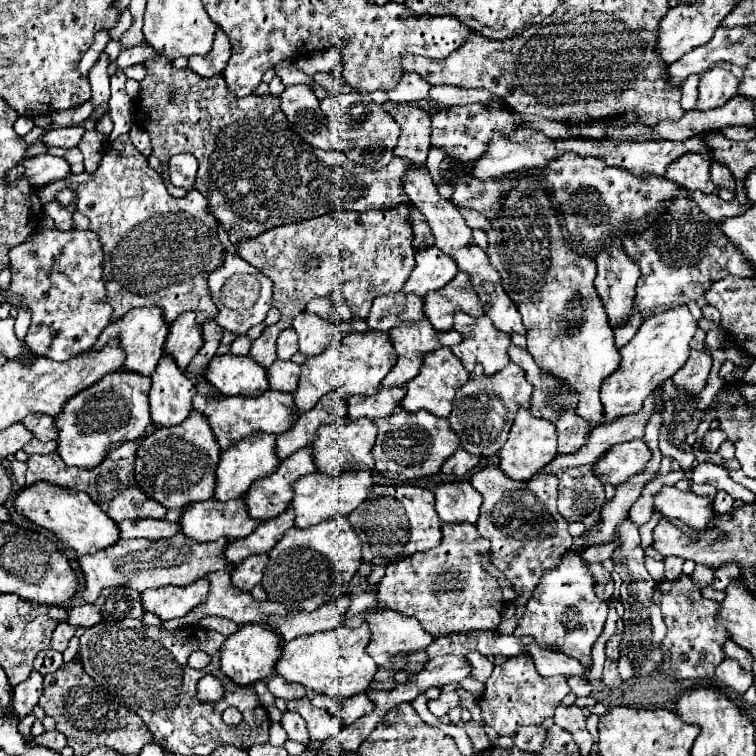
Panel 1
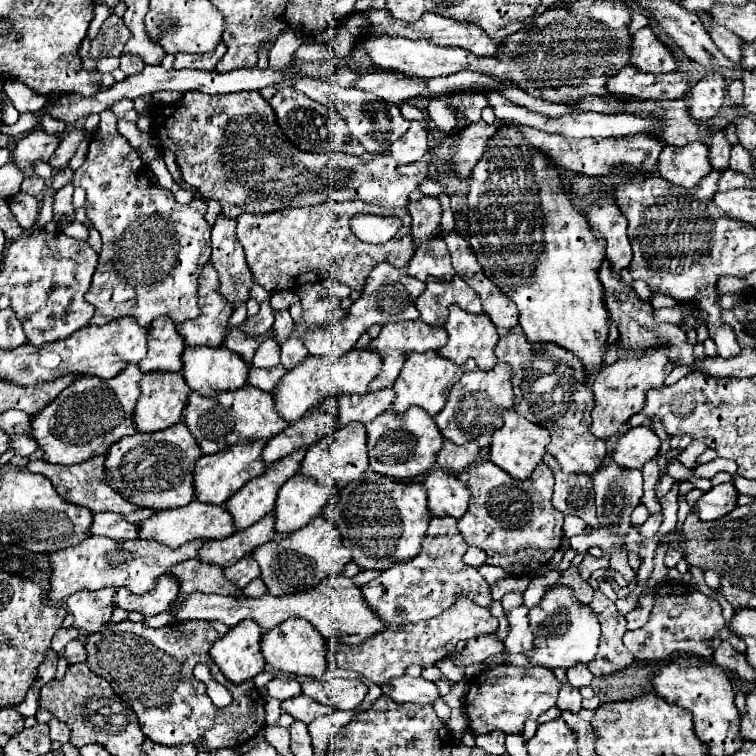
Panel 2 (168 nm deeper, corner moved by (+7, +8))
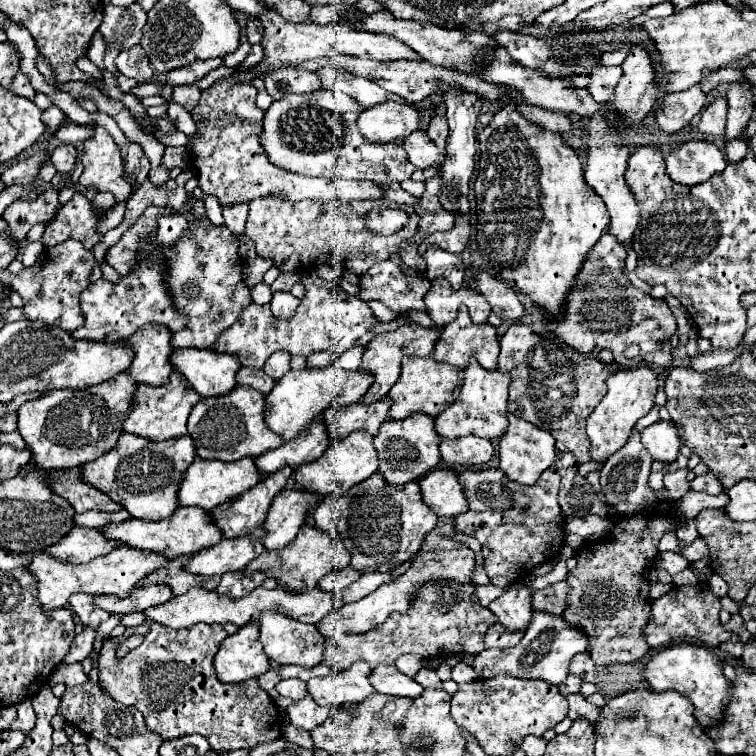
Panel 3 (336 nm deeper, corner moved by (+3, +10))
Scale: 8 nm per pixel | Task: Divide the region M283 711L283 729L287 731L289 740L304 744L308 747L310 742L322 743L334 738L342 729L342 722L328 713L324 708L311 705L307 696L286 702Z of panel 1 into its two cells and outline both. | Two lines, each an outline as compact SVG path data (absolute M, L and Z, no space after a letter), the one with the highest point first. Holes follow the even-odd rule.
M307 696L296 700L288 700L286 703L288 712L295 712L304 718L312 743L326 742L329 738L334 738L336 734L339 734L342 729L340 720L324 708L311 705L311 701Z
M283 711L282 722L280 723L283 726L283 729L287 731L287 736L289 740L295 740L295 742L304 744L305 747L308 747L310 744L310 732L304 718L300 714L295 712Z

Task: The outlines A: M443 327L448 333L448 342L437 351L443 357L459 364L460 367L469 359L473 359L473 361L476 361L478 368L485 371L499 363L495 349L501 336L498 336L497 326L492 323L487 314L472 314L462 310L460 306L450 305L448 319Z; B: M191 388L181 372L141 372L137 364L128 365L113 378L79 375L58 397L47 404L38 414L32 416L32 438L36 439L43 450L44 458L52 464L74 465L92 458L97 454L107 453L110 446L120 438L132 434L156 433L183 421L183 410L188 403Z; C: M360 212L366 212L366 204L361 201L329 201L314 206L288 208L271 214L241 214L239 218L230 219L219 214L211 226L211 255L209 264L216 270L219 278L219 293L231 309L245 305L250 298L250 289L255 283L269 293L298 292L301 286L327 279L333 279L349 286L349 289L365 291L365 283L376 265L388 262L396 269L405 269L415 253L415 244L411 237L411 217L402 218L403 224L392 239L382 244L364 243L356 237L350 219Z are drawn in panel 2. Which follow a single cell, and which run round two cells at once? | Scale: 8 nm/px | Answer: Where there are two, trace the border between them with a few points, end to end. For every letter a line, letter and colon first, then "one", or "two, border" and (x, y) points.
A: one
B: two, border (143, 373), (138, 383), (140, 391), (132, 414), (133, 423), (137, 431)
C: two, border (236, 219), (235, 237), (243, 249), (247, 265), (255, 282)

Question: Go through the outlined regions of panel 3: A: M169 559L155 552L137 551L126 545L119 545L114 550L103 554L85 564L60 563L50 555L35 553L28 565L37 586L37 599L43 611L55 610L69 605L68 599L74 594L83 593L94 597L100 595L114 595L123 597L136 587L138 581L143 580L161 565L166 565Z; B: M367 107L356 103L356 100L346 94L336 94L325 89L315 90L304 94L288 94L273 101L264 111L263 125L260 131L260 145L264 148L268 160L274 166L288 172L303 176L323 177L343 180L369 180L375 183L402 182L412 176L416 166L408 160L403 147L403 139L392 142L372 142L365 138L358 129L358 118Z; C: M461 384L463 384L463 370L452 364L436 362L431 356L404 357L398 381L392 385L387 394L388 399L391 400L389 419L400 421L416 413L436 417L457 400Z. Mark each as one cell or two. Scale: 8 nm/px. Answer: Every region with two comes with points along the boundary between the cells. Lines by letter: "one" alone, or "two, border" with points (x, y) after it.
A: one
B: one
C: one

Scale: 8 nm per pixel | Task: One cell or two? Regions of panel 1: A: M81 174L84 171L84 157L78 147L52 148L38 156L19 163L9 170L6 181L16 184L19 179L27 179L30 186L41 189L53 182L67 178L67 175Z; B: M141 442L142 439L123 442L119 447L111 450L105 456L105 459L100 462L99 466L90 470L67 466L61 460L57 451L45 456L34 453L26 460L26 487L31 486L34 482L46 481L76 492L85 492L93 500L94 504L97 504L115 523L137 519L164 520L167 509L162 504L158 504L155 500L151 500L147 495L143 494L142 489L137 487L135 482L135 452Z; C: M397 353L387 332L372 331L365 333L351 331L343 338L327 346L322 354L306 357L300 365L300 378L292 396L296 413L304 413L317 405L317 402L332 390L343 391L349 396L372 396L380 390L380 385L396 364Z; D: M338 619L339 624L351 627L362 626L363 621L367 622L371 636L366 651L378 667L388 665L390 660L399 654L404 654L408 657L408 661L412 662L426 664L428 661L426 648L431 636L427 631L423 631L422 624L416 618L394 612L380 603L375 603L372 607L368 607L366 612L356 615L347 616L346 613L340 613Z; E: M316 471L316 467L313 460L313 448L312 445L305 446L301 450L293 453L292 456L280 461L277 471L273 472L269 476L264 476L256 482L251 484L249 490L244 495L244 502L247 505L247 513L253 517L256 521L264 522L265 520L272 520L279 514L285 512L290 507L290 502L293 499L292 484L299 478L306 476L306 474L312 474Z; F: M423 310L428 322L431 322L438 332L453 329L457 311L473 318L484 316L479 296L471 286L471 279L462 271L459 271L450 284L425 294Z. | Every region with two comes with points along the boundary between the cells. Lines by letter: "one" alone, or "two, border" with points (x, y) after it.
A: two, border (47, 151), (60, 156), (68, 164), (70, 170)
B: one
C: one
D: one
E: one
F: one

